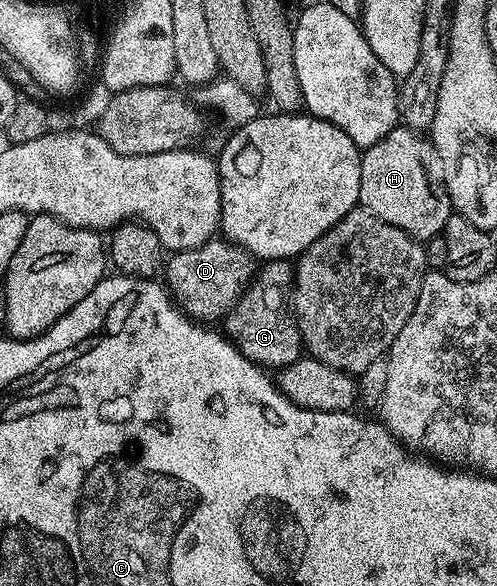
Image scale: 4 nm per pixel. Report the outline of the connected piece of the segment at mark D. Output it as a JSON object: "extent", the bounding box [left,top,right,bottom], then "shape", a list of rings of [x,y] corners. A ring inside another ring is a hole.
{"extent":[164,240,256,320],"shape":[[[211,240],[200,248],[179,250],[169,255],[164,266],[165,285],[181,309],[195,320],[210,320],[230,313],[247,286],[256,277],[256,259],[244,248],[225,240]]]}

